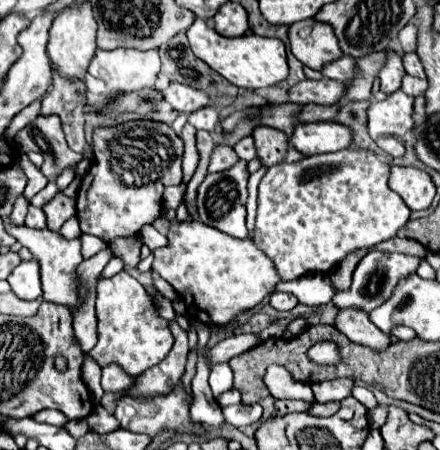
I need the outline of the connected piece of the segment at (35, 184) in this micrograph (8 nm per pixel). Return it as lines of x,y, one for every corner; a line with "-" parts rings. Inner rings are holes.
19,153
19,167
23,169
23,173
27,175
27,187
25,187
25,197
27,199
31,199
37,191
41,191
45,185
47,185
47,177
41,173
41,169
39,167
35,167
31,161
29,161
29,157
27,157
27,153

